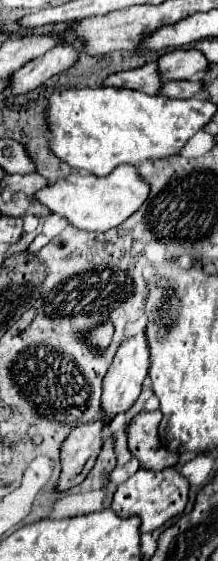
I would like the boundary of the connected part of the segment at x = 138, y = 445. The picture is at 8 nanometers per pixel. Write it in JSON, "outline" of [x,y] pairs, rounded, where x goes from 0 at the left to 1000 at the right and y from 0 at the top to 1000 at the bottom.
{"outline":[[[638,734],[583,766],[592,777],[592,802],[619,816],[638,816],[647,834],[683,838],[757,838],[821,824],[821,809],[766,802],[729,784],[729,752],[739,734]]]}

